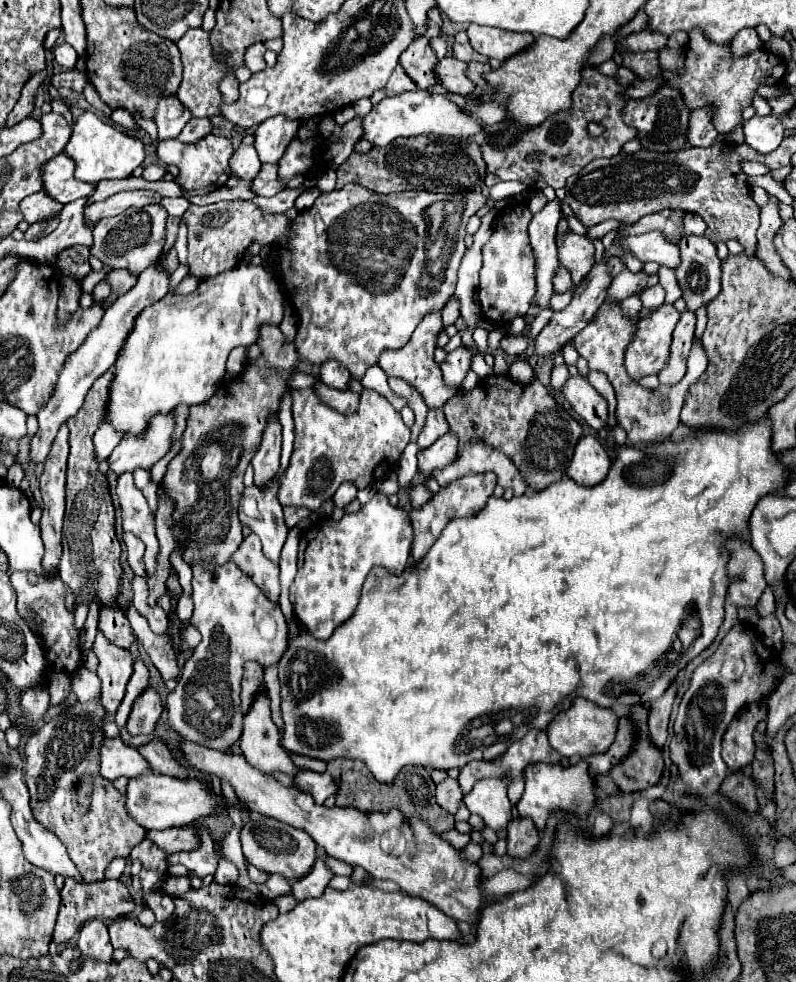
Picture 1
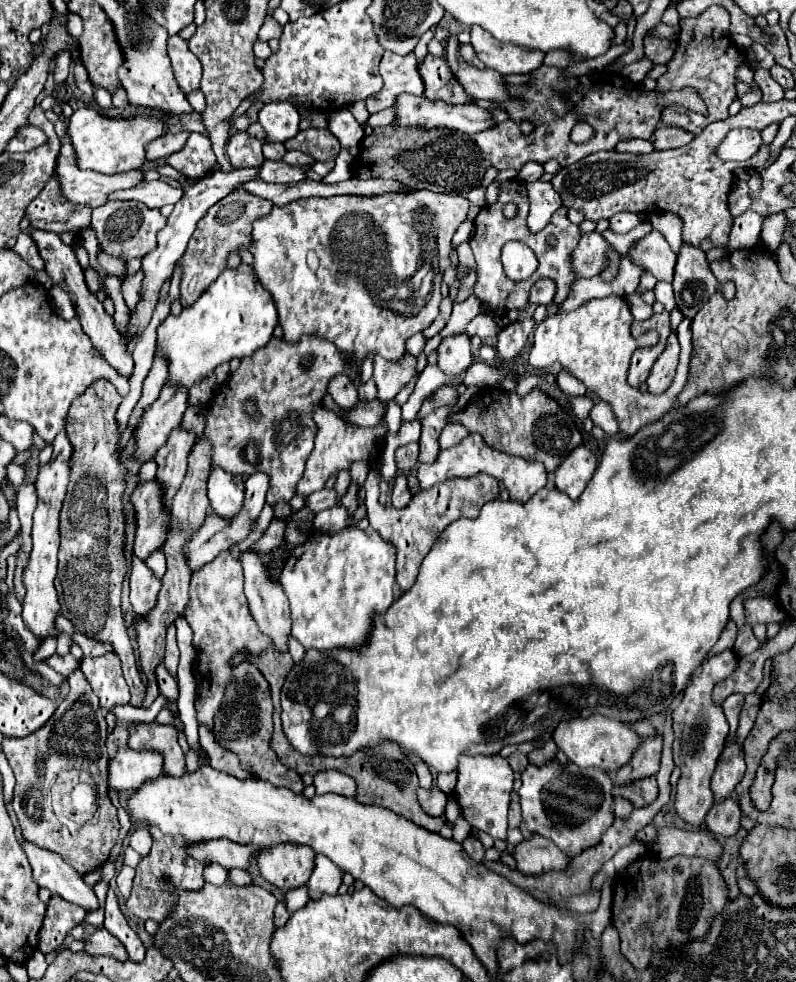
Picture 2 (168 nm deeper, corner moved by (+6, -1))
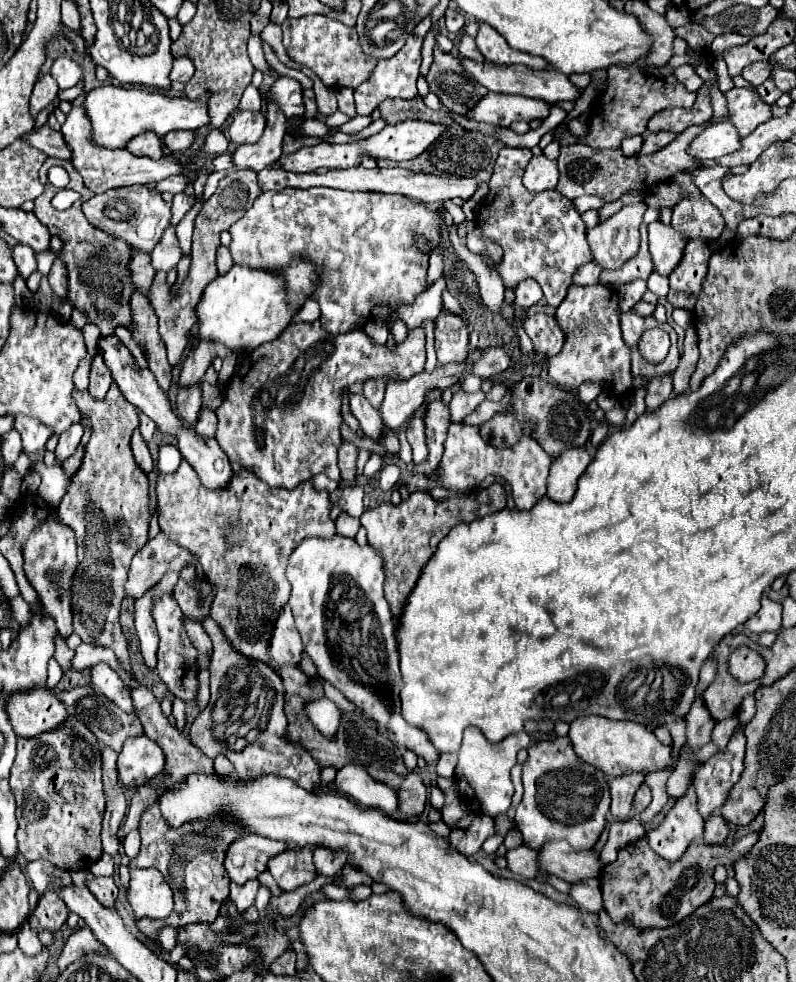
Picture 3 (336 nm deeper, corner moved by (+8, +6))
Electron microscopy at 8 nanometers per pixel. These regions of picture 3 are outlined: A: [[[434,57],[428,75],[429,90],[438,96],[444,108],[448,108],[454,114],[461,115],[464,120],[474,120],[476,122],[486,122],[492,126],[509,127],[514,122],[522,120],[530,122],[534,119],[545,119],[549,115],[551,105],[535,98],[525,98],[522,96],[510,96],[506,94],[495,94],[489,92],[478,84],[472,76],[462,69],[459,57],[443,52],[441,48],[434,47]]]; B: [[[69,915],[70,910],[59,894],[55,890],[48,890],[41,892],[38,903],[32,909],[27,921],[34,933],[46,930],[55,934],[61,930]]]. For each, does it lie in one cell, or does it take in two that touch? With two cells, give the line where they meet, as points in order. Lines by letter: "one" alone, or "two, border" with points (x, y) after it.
A: two, border (488, 92), (473, 106), (460, 114)
B: one

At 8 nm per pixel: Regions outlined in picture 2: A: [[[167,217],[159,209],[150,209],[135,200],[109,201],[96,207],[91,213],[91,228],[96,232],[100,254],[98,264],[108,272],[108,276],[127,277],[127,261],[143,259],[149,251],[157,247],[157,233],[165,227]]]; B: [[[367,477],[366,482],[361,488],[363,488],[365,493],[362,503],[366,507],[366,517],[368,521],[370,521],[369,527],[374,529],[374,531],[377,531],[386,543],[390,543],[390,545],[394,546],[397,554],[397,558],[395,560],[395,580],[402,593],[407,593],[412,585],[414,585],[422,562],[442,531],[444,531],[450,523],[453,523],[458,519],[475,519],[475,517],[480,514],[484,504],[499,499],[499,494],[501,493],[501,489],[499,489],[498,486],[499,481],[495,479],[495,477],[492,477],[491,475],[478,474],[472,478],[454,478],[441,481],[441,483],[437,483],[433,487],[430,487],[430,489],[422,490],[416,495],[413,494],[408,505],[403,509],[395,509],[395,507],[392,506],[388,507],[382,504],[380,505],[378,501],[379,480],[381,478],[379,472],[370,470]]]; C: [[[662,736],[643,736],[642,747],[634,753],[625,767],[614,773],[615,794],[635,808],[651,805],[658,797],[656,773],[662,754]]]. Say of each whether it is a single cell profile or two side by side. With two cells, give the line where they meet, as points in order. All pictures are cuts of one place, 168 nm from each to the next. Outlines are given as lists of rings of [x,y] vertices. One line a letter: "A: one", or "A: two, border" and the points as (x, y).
A: two, border (101, 252), (108, 252), (126, 261)
B: one
C: two, border (654, 776), (636, 779), (623, 786), (615, 786)

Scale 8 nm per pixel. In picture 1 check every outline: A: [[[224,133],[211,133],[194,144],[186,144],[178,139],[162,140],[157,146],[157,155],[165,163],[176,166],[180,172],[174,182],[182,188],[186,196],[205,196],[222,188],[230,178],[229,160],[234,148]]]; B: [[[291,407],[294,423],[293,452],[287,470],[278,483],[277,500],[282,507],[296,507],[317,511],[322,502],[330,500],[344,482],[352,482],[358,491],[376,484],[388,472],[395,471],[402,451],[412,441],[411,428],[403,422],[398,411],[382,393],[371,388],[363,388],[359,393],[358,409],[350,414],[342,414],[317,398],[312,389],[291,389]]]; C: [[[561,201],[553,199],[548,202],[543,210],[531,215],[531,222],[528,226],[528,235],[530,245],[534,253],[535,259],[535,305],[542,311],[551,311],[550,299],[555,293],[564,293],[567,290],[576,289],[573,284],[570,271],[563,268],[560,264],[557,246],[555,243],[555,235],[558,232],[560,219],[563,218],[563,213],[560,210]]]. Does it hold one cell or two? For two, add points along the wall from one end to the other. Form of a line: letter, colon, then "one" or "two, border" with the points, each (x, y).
A: one
B: one
C: two, border (560, 265), (551, 280), (554, 293)

